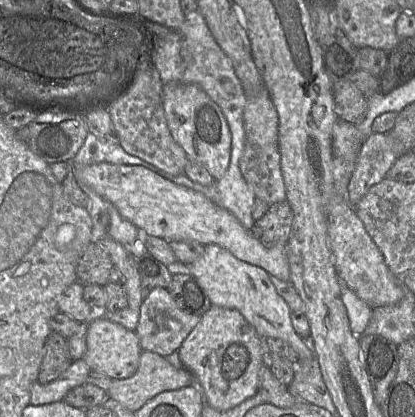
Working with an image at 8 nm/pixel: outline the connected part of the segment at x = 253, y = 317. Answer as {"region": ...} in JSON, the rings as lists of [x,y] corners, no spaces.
{"region":[[[219,245],[204,246],[202,255],[193,263],[186,265],[190,269],[190,274],[206,291],[211,305],[238,310],[262,339],[278,338],[288,343],[297,353],[298,361],[314,358],[311,335],[308,343],[295,332],[291,322],[291,310],[277,293],[267,271],[238,259],[229,250]]]}

